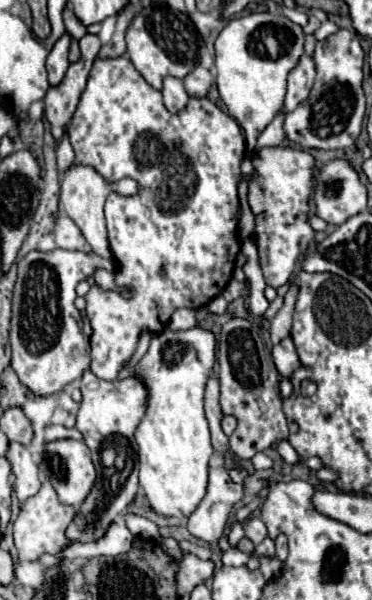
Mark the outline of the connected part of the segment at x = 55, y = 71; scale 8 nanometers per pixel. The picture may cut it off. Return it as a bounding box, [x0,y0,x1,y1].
[47,33,71,87]

